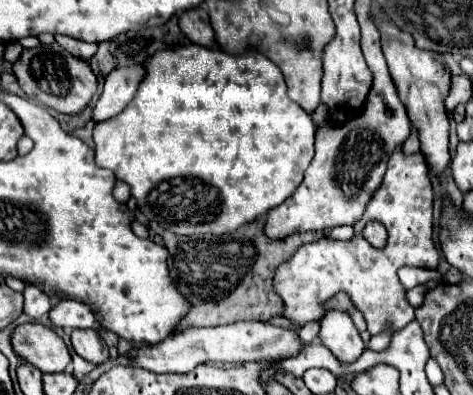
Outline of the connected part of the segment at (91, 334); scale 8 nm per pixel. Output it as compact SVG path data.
M73 330L71 344L79 356L93 364L101 364L109 358L108 346L99 332L93 330Z

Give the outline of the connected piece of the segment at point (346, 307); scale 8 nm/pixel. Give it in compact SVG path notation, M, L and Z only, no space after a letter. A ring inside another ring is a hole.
M337 294L337 296L333 296L333 298L327 302L327 308L337 308L337 310L347 312L347 314L353 318L355 326L357 326L361 332L367 330L367 322L365 322L363 314L357 310L357 306L353 306L353 302L349 302L349 294Z

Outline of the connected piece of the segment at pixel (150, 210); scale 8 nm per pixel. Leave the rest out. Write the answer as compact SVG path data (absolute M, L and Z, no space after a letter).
M189 44L189 46L179 46L173 50L161 50L161 52L153 54L151 58L145 60L145 68L147 68L147 74L145 74L143 82L139 84L135 98L115 118L95 124L93 142L95 142L97 166L113 170L119 180L123 180L131 186L131 194L137 198L139 210L149 220L155 220L163 230L183 234L183 236L225 234L225 232L237 230L237 226L241 226L245 222L253 222L261 214L267 214L271 208L279 206L285 198L289 198L289 194L301 184L303 172L315 154L315 150L313 150L315 124L313 124L311 116L287 96L287 86L285 86L283 74L281 74L281 70L277 70L277 64L269 62L269 58L265 58L263 54L257 54L253 50L247 50L241 56L233 56L223 50L211 50L211 48L203 48L199 44Z

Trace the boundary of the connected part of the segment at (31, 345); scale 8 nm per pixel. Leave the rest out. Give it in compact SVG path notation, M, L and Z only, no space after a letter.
M21 324L11 336L13 350L41 372L63 372L71 364L71 354L61 336L41 324Z

